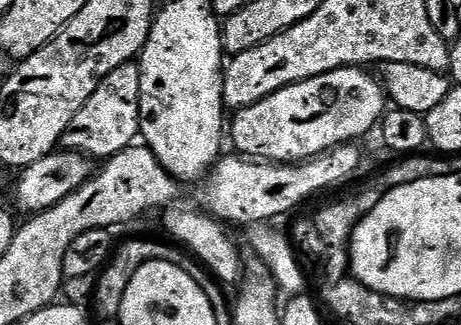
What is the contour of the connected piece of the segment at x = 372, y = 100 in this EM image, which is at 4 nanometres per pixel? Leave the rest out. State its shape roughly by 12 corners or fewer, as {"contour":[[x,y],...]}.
{"contour":[[361,66],[232,113],[238,153],[295,164],[360,141],[387,111]]}

